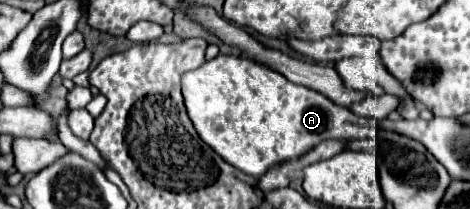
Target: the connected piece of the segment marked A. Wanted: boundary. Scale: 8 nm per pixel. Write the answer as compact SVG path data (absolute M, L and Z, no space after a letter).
M218 54L216 58L204 62L200 68L186 72L182 76L182 96L198 136L228 164L250 176L262 176L270 166L292 160L322 140L376 139L379 133L376 119L356 116L348 108L340 108L328 100L324 94L302 84L294 84L280 72L246 56Z

